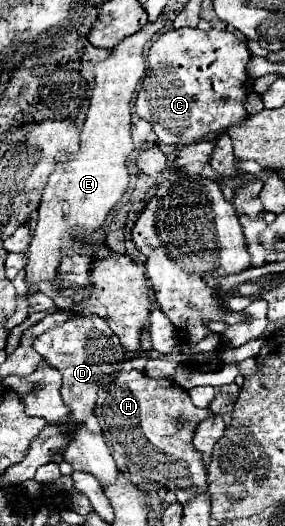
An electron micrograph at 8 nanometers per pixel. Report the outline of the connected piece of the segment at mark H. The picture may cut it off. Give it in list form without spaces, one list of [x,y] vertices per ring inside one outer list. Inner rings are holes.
[[[134,369],[116,371],[114,381],[98,391],[94,413],[106,445],[126,459],[130,473],[172,489],[180,503],[208,491],[206,465],[192,447],[192,429],[204,421],[210,411],[194,407],[190,395],[176,381],[150,379],[144,371]],[[176,417],[188,423],[184,431],[176,429]]]

